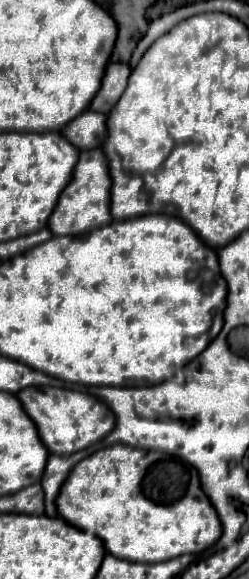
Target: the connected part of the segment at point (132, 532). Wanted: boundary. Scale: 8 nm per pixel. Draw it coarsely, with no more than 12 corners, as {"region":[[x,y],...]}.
{"region":[[125,444],[69,474],[59,516],[109,554],[199,554],[221,522],[193,466]]}

